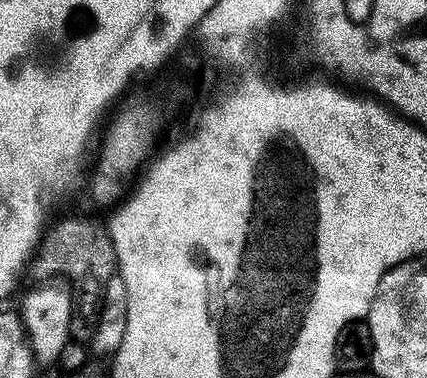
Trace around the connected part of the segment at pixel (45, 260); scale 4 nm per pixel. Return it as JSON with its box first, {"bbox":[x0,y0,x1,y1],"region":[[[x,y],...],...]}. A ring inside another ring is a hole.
{"bbox":[29,217,119,343],"region":[[[67,217],[64,219],[64,221],[59,222],[57,225],[52,224],[50,226],[50,229],[46,232],[46,235],[44,236],[33,260],[30,262],[29,265],[29,273],[32,273],[33,276],[36,277],[36,282],[43,283],[46,282],[48,279],[54,278],[51,277],[54,275],[54,273],[60,273],[63,278],[66,279],[69,282],[70,288],[73,290],[73,313],[74,316],[71,318],[71,336],[74,338],[74,340],[77,342],[83,341],[83,343],[90,342],[91,336],[92,336],[92,330],[93,326],[96,324],[97,321],[97,315],[95,315],[95,312],[98,311],[99,305],[101,307],[101,283],[104,283],[109,279],[111,275],[113,275],[115,272],[117,272],[119,268],[119,260],[117,259],[117,251],[115,250],[115,243],[113,239],[111,238],[111,231],[110,228],[106,224],[103,225],[99,221],[94,221],[91,217]]]}

